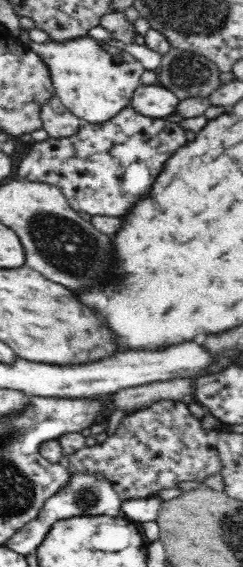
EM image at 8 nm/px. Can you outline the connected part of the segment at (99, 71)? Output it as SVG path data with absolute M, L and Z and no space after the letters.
M90 36L64 41L31 42L28 46L48 66L53 93L84 123L111 120L124 108L130 107L133 93L141 84L144 67L132 54L108 42Z

